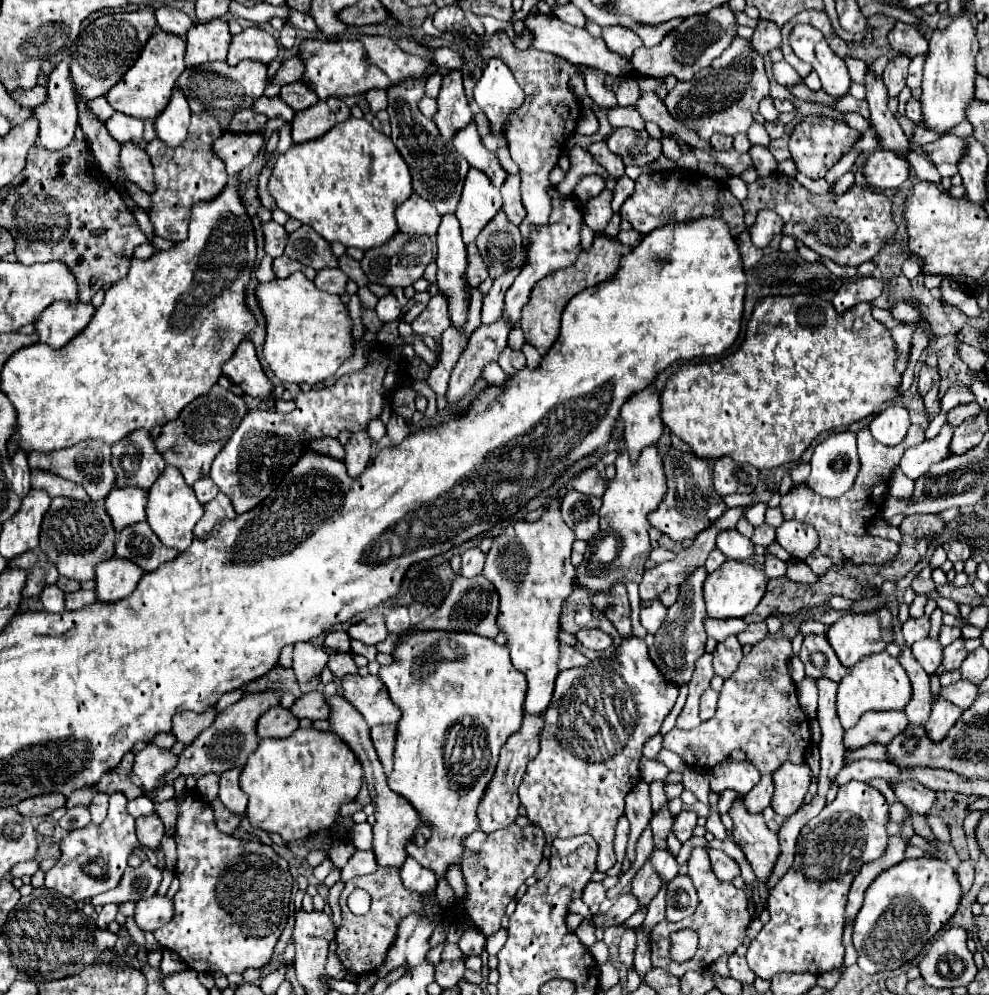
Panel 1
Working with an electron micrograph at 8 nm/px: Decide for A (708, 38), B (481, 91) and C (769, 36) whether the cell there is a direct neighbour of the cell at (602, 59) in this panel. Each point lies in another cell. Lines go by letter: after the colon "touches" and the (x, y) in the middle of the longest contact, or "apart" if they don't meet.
A: touches (631, 65)
B: apart
C: apart

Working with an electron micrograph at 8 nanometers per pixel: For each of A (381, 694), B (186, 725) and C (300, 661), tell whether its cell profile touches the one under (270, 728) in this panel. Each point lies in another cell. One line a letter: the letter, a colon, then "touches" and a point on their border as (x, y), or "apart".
A: apart
B: apart
C: apart

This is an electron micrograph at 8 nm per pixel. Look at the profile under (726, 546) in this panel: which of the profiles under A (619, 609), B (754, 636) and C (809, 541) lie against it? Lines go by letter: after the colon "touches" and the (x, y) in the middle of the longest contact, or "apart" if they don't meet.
A: apart
B: apart
C: apart

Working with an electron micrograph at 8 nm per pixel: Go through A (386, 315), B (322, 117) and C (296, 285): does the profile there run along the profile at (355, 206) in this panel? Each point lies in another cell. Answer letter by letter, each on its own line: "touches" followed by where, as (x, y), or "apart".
A: apart
B: touches (323, 134)
C: apart

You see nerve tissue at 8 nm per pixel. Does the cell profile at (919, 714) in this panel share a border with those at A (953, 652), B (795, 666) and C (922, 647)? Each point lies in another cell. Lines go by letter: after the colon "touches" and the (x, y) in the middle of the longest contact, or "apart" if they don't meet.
A: apart
B: apart
C: touches (917, 660)

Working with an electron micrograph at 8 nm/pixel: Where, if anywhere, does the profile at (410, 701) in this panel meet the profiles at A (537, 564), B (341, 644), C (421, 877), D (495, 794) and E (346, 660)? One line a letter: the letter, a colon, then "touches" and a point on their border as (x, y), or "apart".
A: touches (523, 675)
B: apart
C: touches (424, 866)
D: touches (495, 769)
E: apart

